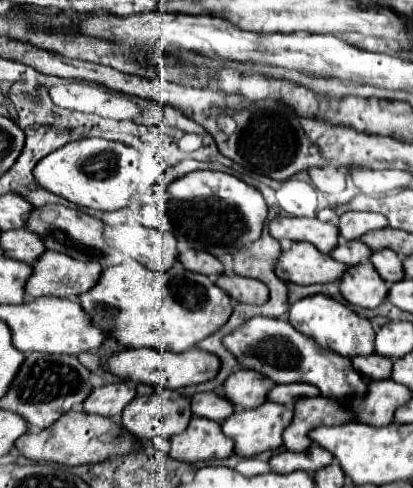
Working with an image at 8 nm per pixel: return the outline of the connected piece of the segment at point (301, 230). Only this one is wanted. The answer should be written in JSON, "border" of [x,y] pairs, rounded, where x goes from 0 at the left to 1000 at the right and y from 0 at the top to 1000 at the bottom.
{"border":[[[668,443],[663,451],[654,451],[649,471],[668,492],[683,488],[697,488],[707,496],[736,492],[760,500],[785,520],[794,520],[818,500],[818,463],[780,455],[770,447]]]}

